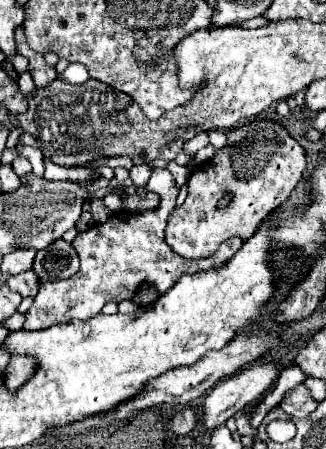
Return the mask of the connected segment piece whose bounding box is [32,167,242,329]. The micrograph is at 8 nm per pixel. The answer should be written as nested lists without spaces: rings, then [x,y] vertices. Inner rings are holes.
[[[154,167],[146,189],[156,191],[162,199],[154,211],[146,211],[146,213],[120,211],[105,223],[94,224],[88,231],[76,235],[72,247],[80,257],[80,269],[64,281],[52,281],[40,285],[38,295],[32,303],[34,321],[36,325],[40,325],[36,329],[46,329],[68,319],[82,319],[82,321],[90,319],[98,315],[108,301],[120,303],[124,299],[132,299],[142,283],[154,283],[156,289],[164,293],[168,291],[168,287],[172,287],[172,283],[176,283],[176,279],[180,279],[182,273],[196,273],[196,271],[206,271],[210,267],[221,267],[240,249],[242,239],[232,237],[206,259],[186,259],[178,255],[164,239],[164,229],[176,207],[178,197],[178,189],[174,185],[172,173],[168,169]]]

